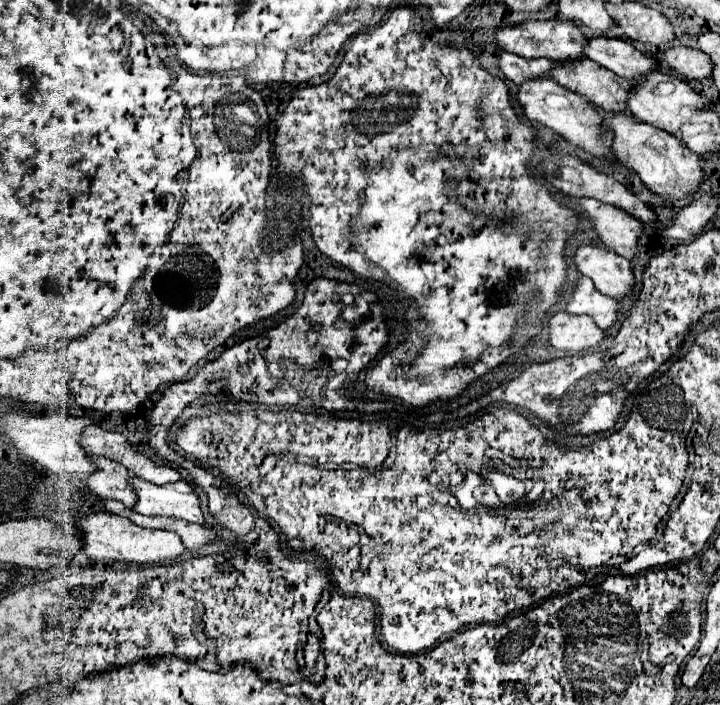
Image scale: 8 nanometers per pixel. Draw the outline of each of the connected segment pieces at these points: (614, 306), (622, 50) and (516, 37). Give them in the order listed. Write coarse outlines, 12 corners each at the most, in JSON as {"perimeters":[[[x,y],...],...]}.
{"perimeters":[[[578,276],[564,312],[590,316],[606,330],[618,318],[618,300]],[[588,38],[584,56],[628,80],[656,70],[628,40]],[[524,20],[494,30],[524,58],[574,60],[584,32],[570,20]]]}

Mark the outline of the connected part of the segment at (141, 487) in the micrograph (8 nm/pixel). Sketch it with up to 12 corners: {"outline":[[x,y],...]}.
{"outline":[[134,476],[134,512],[204,524],[186,480],[158,486]]}

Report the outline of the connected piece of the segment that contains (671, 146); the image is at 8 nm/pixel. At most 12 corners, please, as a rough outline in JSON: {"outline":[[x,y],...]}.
{"outline":[[602,112],[612,154],[652,192],[684,198],[704,176],[682,140]]}

